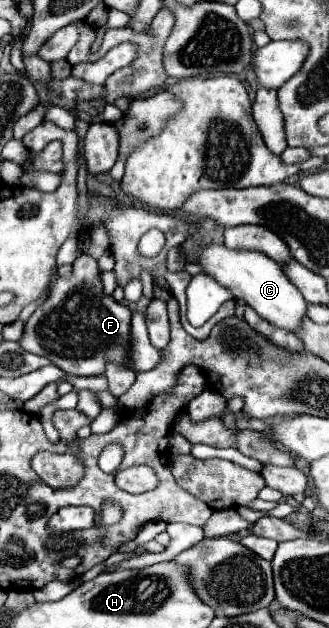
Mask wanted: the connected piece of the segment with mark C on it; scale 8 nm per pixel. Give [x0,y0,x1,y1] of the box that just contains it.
[199,244,307,334]

